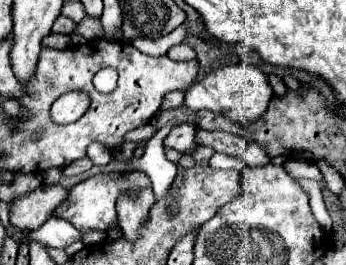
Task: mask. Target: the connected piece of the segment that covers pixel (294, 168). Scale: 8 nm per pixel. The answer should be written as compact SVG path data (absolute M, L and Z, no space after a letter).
M288 159L286 163L284 163L284 169L292 175L292 177L296 177L296 179L314 179L314 181L322 181L322 173L320 173L320 169L314 165L314 163L310 163L310 161L294 161L294 159Z

